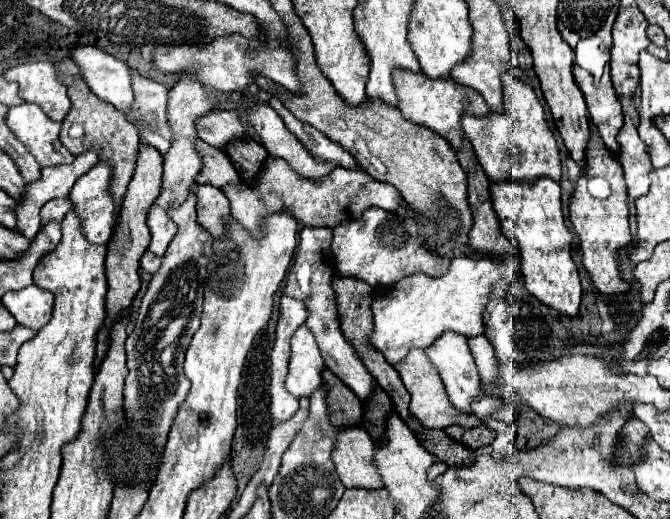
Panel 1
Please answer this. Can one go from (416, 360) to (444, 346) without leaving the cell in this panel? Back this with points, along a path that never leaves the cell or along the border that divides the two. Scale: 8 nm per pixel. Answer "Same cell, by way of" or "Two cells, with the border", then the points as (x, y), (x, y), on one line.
Two cells, with the border (425, 350), (429, 361), (437, 368), (438, 374), (443, 380), (449, 401), (459, 411), (471, 412)

